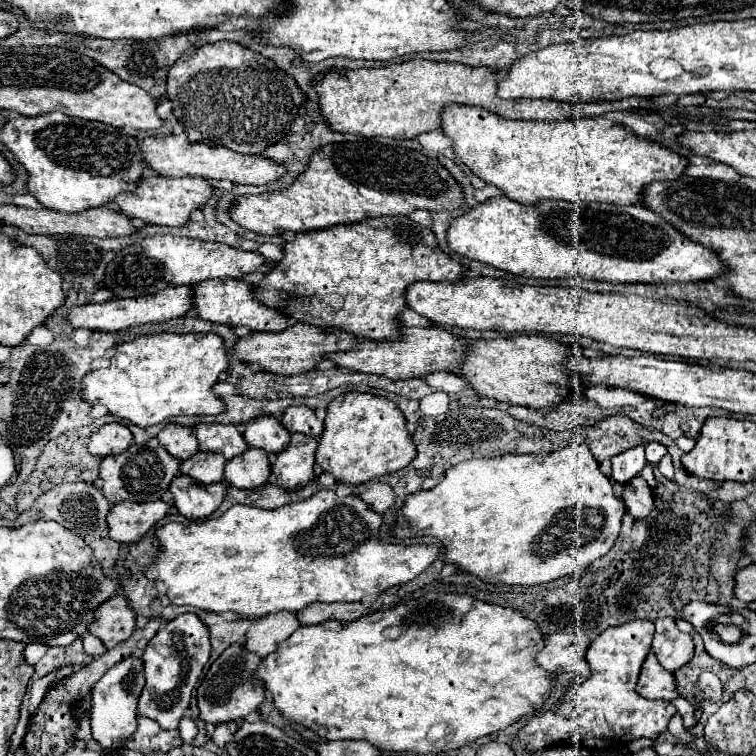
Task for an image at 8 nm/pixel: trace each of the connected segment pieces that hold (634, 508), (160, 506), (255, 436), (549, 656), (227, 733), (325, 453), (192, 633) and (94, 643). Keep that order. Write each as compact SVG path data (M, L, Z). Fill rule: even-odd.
M642 477L632 481L632 485L624 487L622 501L626 505L626 513L632 515L634 519L644 519L654 509L652 493L650 493L650 489L648 489L648 485L646 485L646 481Z
M160 499L150 503L116 503L108 513L110 537L118 543L136 543L168 513L168 509L170 505Z
M264 415L264 417L256 417L256 419L248 421L248 425L244 425L242 435L250 447L264 449L270 455L284 451L284 447L288 445L288 439L290 439L290 433L272 415Z
M554 633L544 639L544 649L536 655L536 665L540 665L548 673L572 673L582 679L588 677L588 663L584 661L584 653L588 649L588 637L580 633Z
M230 721L228 725L216 725L214 731L212 731L212 741L218 745L218 747L226 747L228 741L232 741L234 733L238 731L238 725L234 721Z
M352 391L338 395L326 411L324 433L316 449L316 463L338 481L362 485L386 473L404 469L416 457L416 445L406 431L404 413L386 397Z
M184 613L174 621L166 623L156 633L156 637L152 637L152 641L142 653L146 685L138 699L138 717L148 717L156 721L162 729L178 729L178 723L190 705L192 689L202 675L208 657L210 657L208 629L194 613Z
M88 635L88 637L84 639L84 653L90 655L90 657L98 657L98 655L106 653L106 647L104 647L104 643L102 643L98 637Z

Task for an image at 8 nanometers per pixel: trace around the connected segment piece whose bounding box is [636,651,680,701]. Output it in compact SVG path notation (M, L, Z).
M652 651L644 659L644 667L640 669L636 693L642 697L648 697L648 699L670 699L672 701L672 699L680 697L674 675L658 663L658 659Z

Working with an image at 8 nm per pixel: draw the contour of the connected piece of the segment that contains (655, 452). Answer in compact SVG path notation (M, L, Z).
M648 443L644 451L646 451L646 459L650 465L658 465L658 461L666 455L664 445L660 445L660 443Z

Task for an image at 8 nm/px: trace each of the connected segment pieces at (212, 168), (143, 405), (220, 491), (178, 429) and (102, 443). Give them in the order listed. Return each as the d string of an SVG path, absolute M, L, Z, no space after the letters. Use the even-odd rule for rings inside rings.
M186 133L166 137L140 139L144 159L148 167L166 177L204 177L204 179L228 179L242 185L270 185L286 173L286 167L264 155L238 155L224 147L210 147L206 143L192 143Z
M216 333L144 335L118 345L108 369L98 369L84 377L84 399L92 405L106 405L114 417L128 419L138 427L158 425L174 415L220 415L226 405L212 387L228 367L224 339Z
M180 475L180 477L174 477L174 481L170 483L170 493L172 493L176 509L184 517L204 519L220 507L226 495L226 487L224 483L200 485L192 481L190 477Z
M176 423L166 425L160 433L158 433L158 441L160 445L176 459L190 459L192 455L198 453L198 441L194 437L194 431Z
M108 423L100 427L96 433L92 433L88 449L98 457L108 457L124 453L130 447L130 443L132 443L132 433L126 425Z

